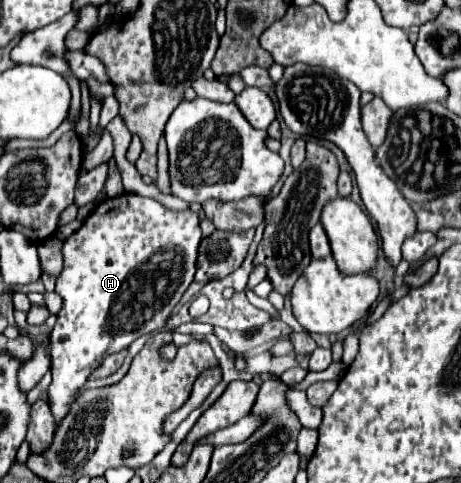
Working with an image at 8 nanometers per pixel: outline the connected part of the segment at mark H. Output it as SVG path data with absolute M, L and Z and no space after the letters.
M130 192L102 200L84 220L82 228L64 240L64 270L56 278L56 294L62 298L62 308L50 334L52 384L48 386L48 402L56 422L66 416L76 392L84 388L90 372L100 366L104 356L120 352L142 334L152 334L166 326L174 306L180 302L182 294L194 280L198 246L198 214L192 210L172 212L154 198L144 198Z

